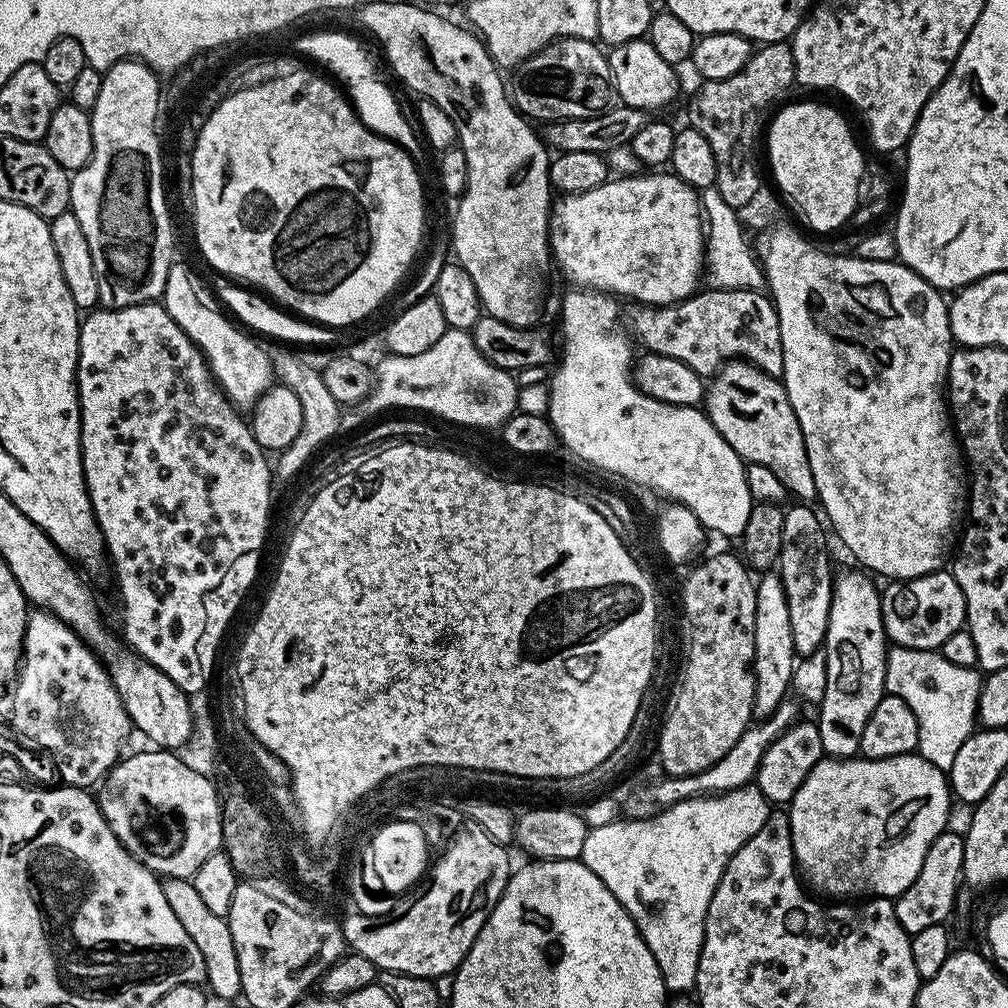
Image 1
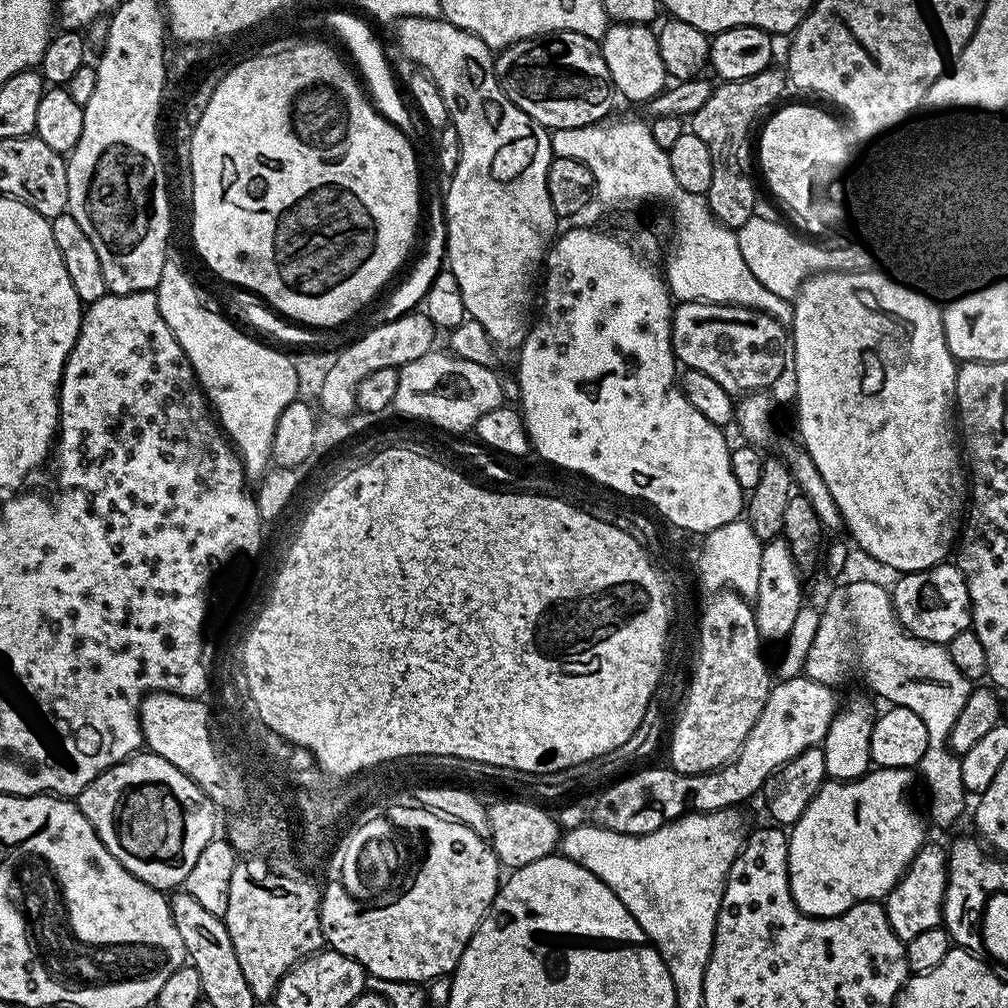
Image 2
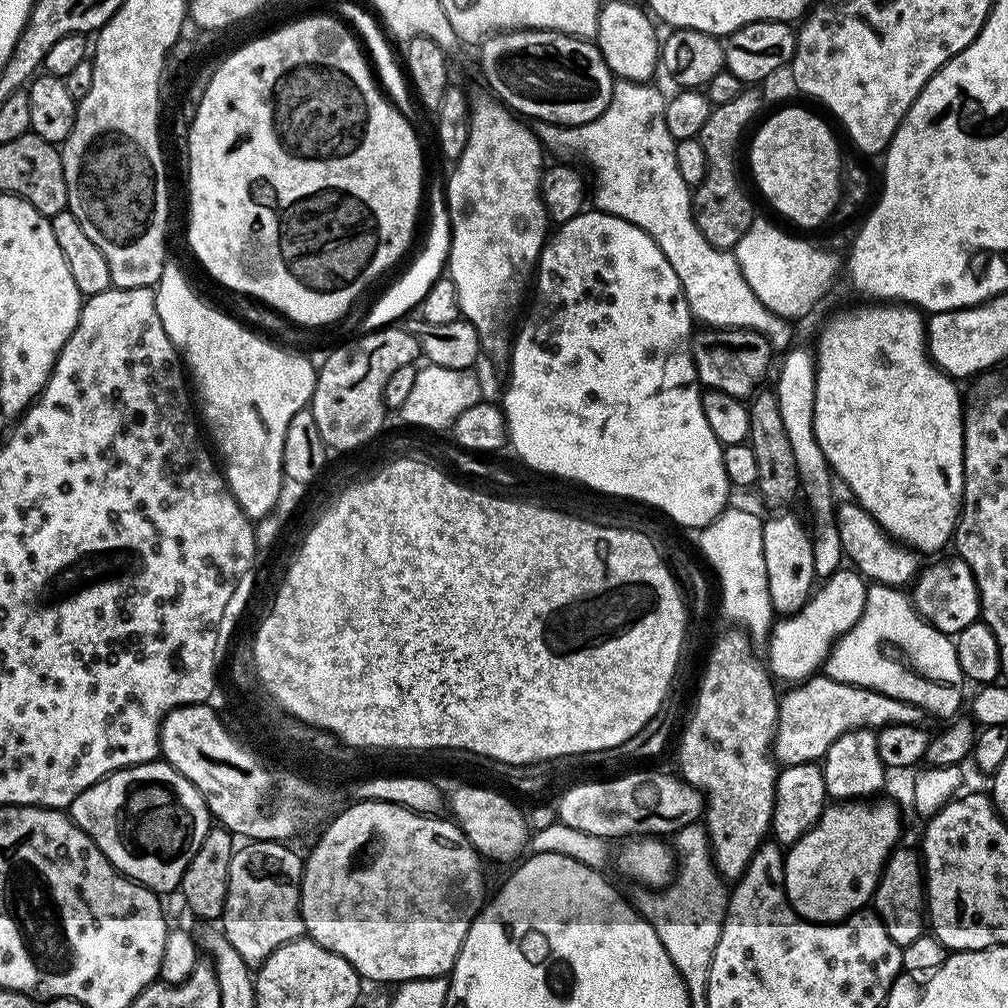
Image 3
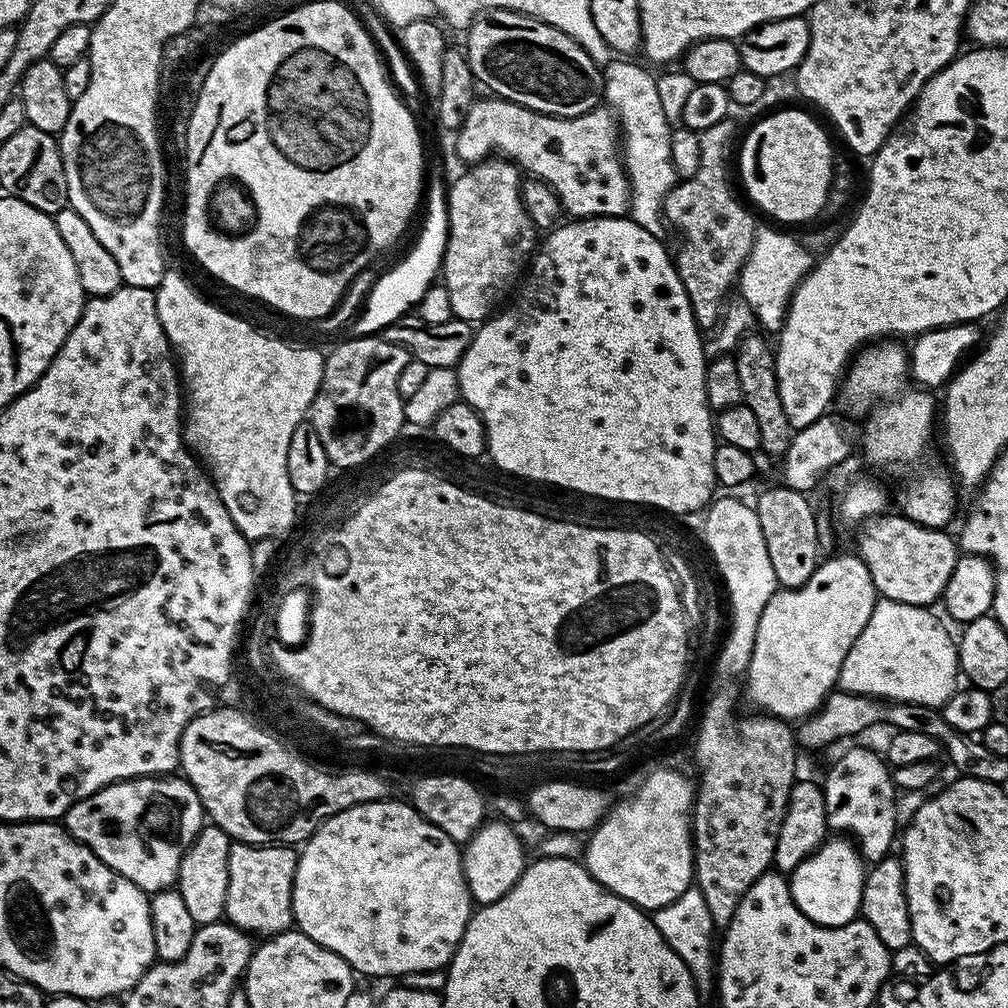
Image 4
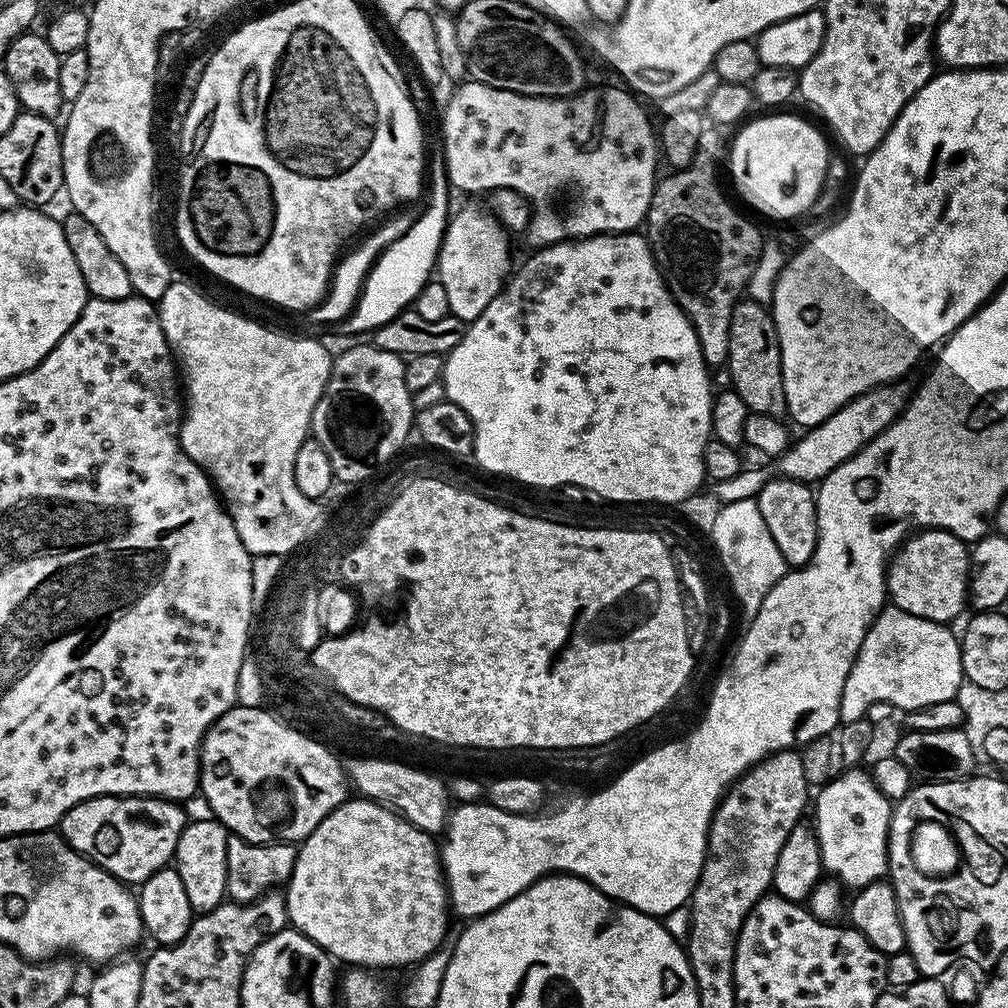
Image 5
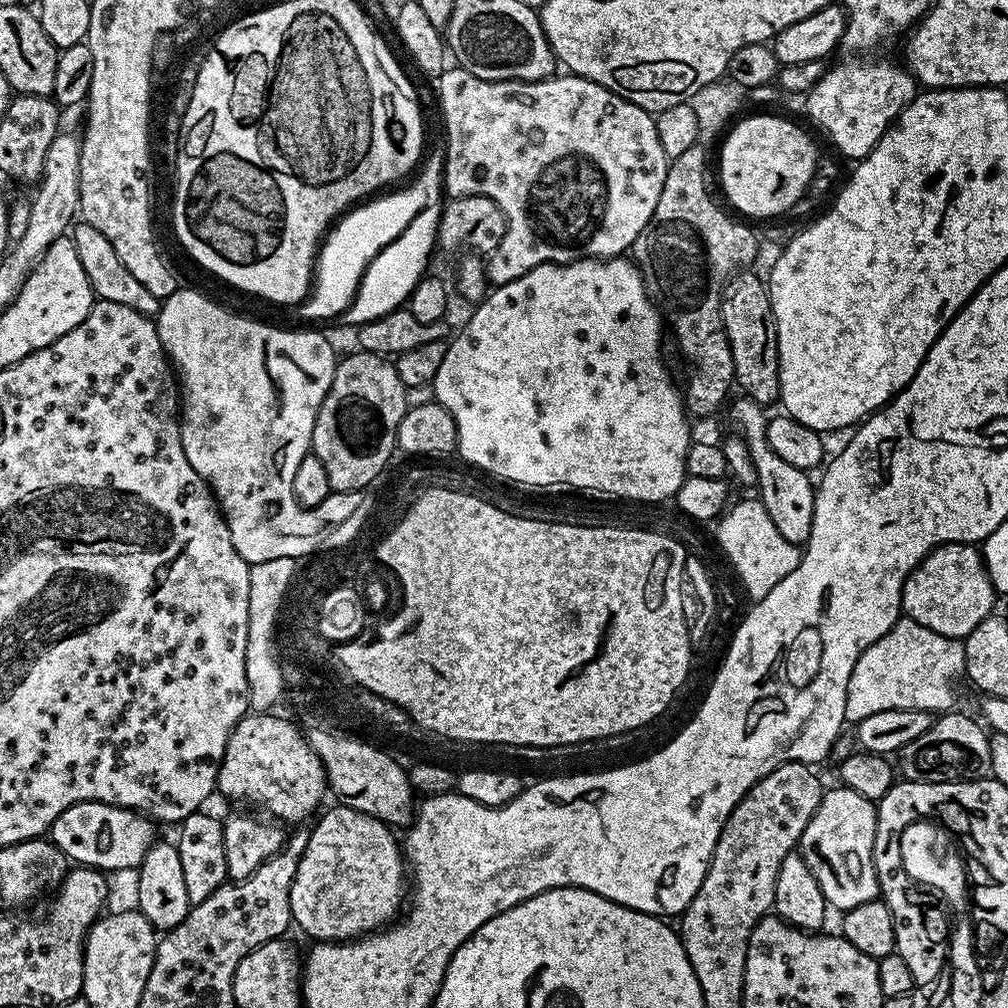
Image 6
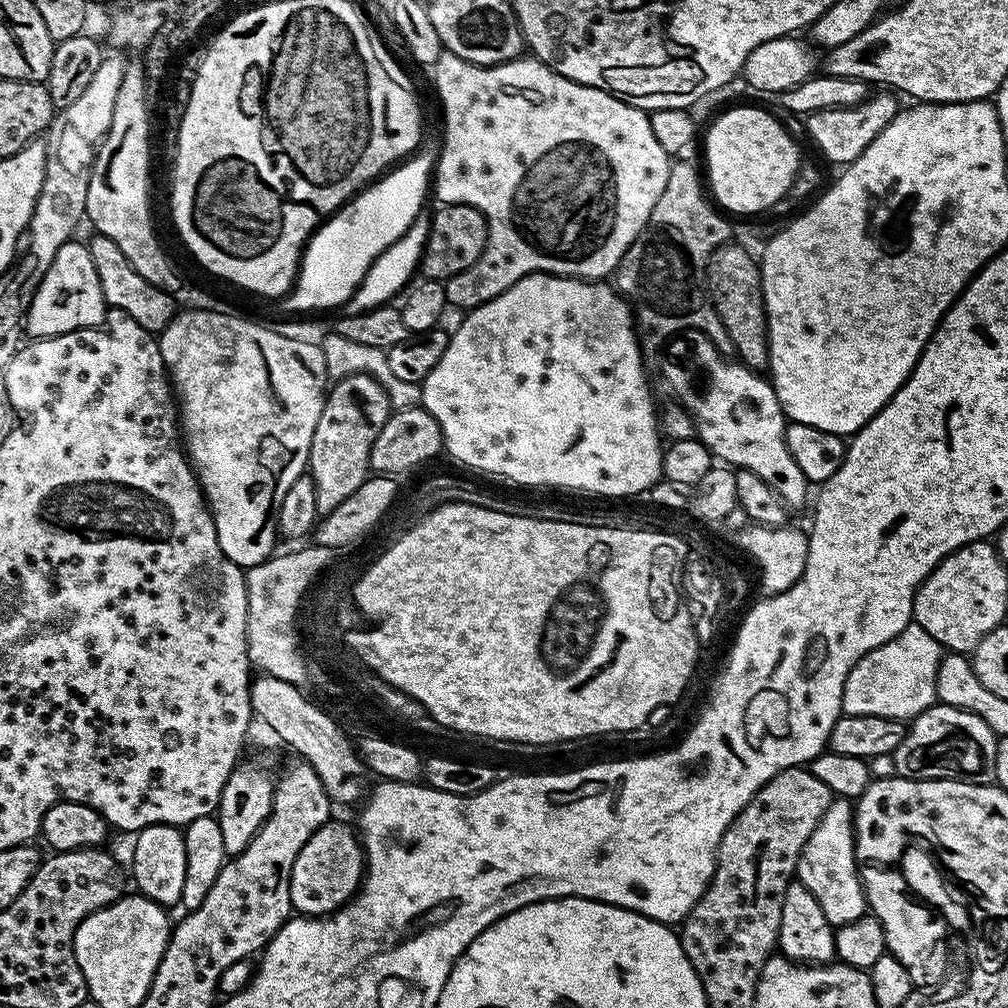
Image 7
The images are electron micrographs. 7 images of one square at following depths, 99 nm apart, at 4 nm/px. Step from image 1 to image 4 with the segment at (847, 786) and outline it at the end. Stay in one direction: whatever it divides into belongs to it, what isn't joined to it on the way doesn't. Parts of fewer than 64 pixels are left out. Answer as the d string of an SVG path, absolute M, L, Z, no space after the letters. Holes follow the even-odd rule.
M825 839L790 874L792 897L798 910L802 910L802 914L816 924L827 928L845 928L851 920L860 916L865 871L866 861L851 839Z

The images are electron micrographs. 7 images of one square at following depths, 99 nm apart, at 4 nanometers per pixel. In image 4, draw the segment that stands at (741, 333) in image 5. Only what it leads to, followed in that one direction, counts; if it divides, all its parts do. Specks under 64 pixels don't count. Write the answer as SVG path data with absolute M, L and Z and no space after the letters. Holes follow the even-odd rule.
M749 334L739 341L735 353L738 383L742 385L744 399L742 403L754 413L758 422L758 434L763 455L783 458L790 446L794 429L790 418L786 418L786 409L782 406L782 394L778 394L778 378L776 377L776 354L773 345L767 344L757 334Z

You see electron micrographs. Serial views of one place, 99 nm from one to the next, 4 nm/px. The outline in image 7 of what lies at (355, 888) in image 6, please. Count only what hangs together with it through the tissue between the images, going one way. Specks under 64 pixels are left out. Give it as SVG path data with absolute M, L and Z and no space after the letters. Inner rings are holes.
M336 818L329 819L298 850L290 874L290 898L293 909L306 916L327 916L343 908L359 893L366 871L366 857L357 829L348 824L339 824Z

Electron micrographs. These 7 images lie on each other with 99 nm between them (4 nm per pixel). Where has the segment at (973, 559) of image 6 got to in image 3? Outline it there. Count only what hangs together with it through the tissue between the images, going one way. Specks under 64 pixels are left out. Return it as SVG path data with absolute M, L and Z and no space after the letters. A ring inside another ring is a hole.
M841 503L836 509L838 535L842 537L842 550L847 563L859 572L865 581L874 584L888 584L898 589L911 585L921 571L921 557L913 549L893 540L888 533L882 531L876 525L876 521L859 504L847 503Z

